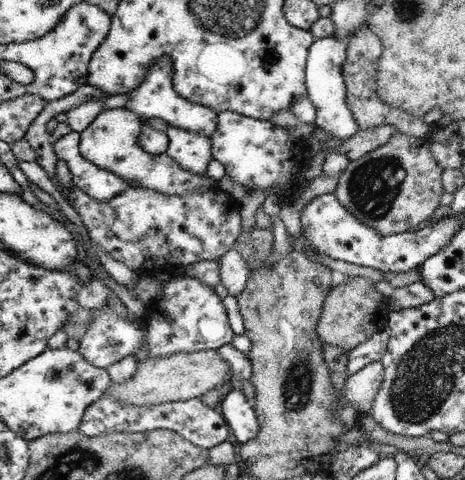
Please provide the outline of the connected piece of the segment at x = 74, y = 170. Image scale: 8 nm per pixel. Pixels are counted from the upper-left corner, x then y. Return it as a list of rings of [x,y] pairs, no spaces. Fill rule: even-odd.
[[[73,130],[54,143],[58,158],[66,162],[72,174],[72,182],[77,189],[86,192],[93,199],[110,200],[118,192],[131,187],[127,180],[122,180],[116,173],[98,168],[85,158],[79,150],[81,140],[81,133]]]

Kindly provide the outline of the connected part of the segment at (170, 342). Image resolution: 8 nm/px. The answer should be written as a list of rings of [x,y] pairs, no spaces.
[[[191,276],[170,278],[157,283],[157,298],[146,305],[143,320],[148,329],[149,358],[164,358],[176,352],[218,350],[232,342],[232,328],[228,324],[226,308],[219,293],[211,285],[202,284]]]

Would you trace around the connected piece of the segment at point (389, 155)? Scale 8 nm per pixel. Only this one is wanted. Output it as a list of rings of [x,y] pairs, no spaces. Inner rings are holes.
[[[398,131],[390,136],[386,144],[349,161],[333,195],[356,220],[374,228],[380,235],[388,236],[414,230],[420,222],[430,218],[444,192],[440,174],[442,168],[432,156],[429,138],[409,137]]]

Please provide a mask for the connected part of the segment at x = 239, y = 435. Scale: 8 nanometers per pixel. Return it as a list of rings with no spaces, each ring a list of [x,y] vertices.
[[[234,388],[224,395],[221,403],[221,415],[226,420],[226,424],[232,428],[236,440],[240,444],[254,440],[260,430],[254,403],[247,399],[242,390],[234,390]]]

